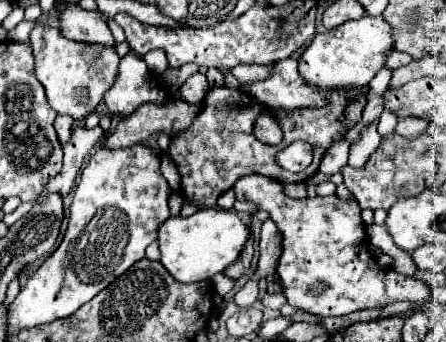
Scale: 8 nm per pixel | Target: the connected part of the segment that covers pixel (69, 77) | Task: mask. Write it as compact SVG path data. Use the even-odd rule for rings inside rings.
M38 23L30 33L34 59L36 59L36 77L46 89L48 103L56 113L66 113L76 121L82 121L104 97L112 79L116 79L118 53L114 47L96 45L96 43L80 43L66 39L58 27Z

